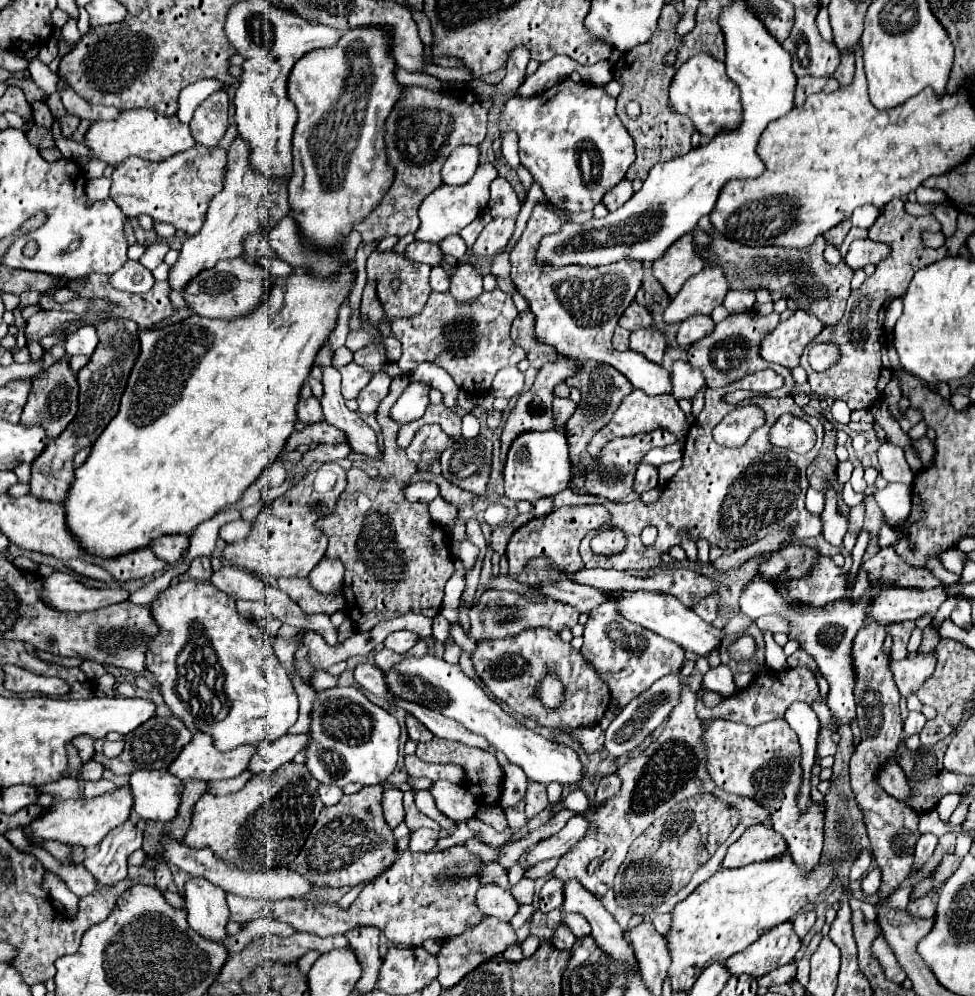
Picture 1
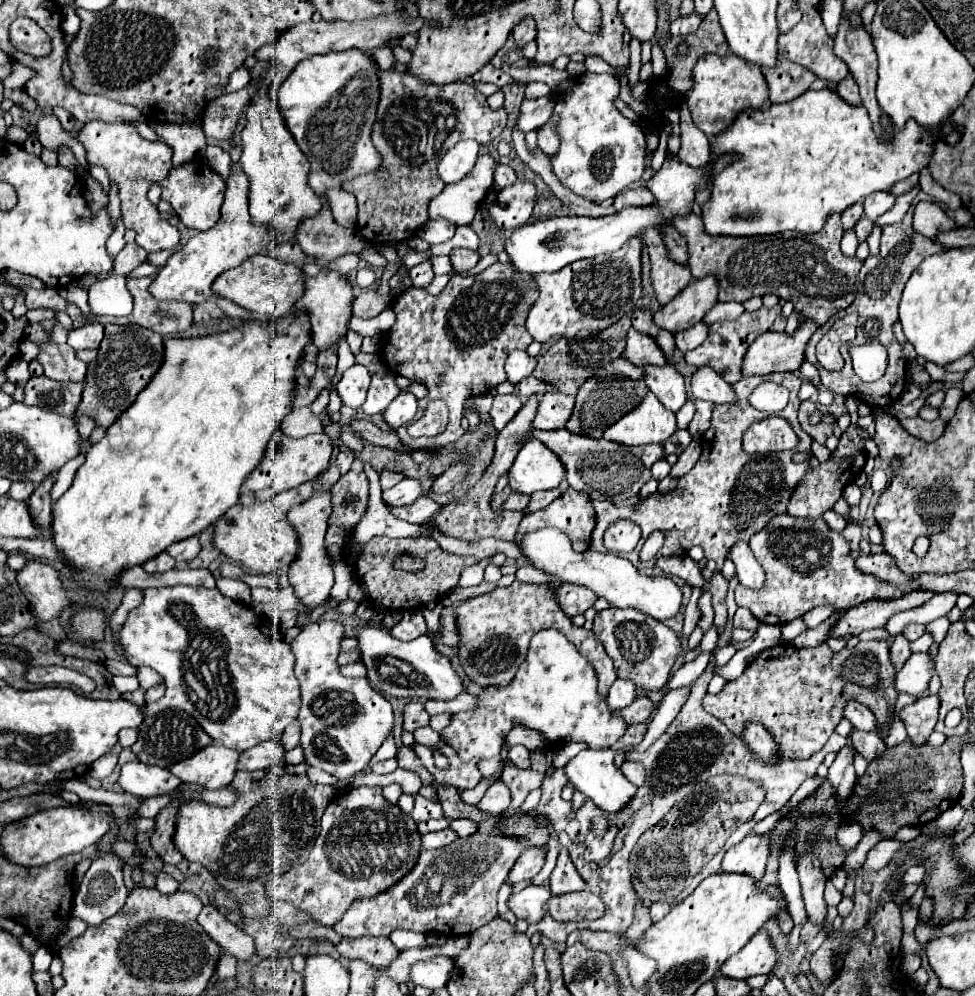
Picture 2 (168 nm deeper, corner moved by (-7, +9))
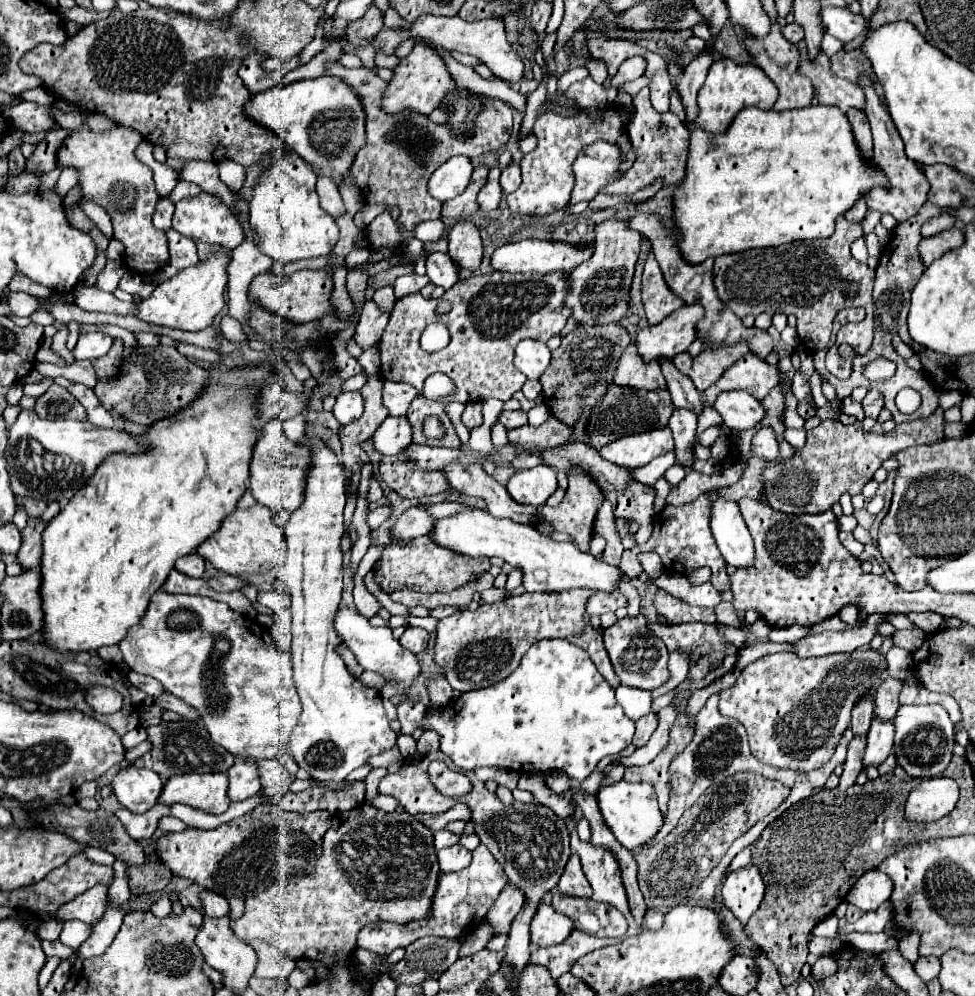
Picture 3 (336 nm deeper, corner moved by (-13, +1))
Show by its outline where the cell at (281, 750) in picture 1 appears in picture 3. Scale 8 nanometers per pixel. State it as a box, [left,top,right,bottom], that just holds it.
[228,758,262,802]

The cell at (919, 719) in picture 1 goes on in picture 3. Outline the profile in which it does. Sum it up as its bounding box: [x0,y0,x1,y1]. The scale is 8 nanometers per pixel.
[894,704,954,778]

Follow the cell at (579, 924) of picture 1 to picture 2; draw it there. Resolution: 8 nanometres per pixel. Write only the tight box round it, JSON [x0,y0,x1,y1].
[548,890,606,922]

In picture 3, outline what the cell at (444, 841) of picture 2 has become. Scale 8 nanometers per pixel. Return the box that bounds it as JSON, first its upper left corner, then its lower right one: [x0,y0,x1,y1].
[436,844,472,872]

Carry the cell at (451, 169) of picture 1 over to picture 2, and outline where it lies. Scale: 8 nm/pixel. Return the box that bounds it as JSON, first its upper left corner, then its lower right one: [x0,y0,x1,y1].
[438,140,478,184]

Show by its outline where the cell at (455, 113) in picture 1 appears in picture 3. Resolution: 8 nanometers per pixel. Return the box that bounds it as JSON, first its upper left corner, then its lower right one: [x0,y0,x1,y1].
[326,66,512,250]

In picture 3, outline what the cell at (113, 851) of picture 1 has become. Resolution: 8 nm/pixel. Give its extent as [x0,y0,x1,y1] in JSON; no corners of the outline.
[74,898,126,976]

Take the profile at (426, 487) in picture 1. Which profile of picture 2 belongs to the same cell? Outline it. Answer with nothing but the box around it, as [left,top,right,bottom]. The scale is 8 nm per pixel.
[382,478,424,506]

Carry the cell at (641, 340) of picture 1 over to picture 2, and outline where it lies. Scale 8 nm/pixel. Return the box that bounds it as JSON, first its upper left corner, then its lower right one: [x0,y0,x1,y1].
[622,328,666,366]

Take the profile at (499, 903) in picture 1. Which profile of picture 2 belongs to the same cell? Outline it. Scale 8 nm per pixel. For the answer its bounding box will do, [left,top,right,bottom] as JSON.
[508,886,552,924]

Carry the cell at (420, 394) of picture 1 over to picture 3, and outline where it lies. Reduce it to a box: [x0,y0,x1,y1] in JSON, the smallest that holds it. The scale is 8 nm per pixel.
[374,416,412,456]

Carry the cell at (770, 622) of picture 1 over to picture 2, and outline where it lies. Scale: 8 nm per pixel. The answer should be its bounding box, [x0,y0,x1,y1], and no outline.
[804,606,838,628]

